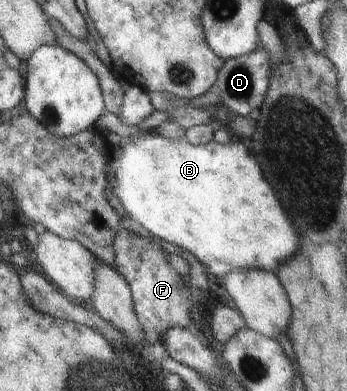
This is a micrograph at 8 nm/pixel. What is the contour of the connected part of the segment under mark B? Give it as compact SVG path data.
M155 131L154 134L146 134L146 136L138 136L132 140L126 140L125 144L120 143L120 148L116 150L116 160L108 162L108 178L106 178L106 186L112 190L112 193L120 201L128 218L140 224L153 236L157 236L162 240L172 243L186 251L192 253L206 268L206 274L214 277L216 280L222 279L224 274L234 272L234 270L250 270L250 268L260 268L260 270L268 270L268 272L276 273L280 268L280 264L284 264L286 260L290 260L296 255L300 248L300 236L298 230L294 228L292 220L288 216L284 216L284 208L280 206L272 186L266 182L266 178L262 176L260 166L256 164L256 160L252 158L250 150L244 144L238 142L229 142L228 144L218 144L215 141L209 141L203 144L191 144L185 140L168 140Z

